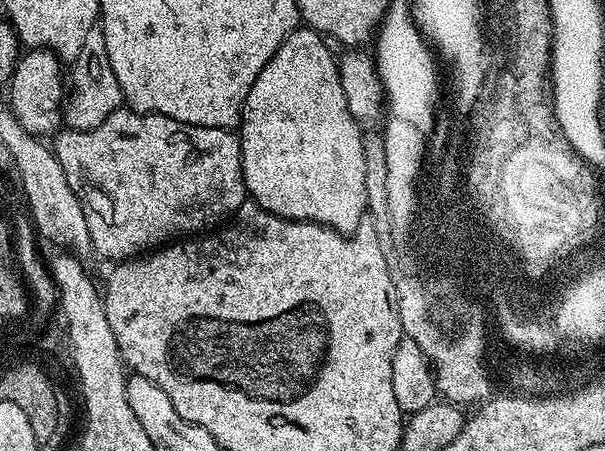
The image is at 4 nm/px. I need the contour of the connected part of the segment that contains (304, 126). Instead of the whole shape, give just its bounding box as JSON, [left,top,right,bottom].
[240,27,367,234]

